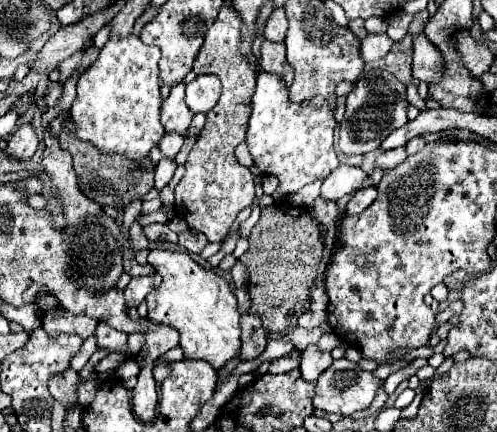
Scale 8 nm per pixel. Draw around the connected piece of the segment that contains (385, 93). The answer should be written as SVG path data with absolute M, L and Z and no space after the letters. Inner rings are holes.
M372 69L364 73L356 89L346 97L346 115L340 123L340 151L346 155L366 155L376 151L380 143L398 127L406 125L406 87L388 71Z

